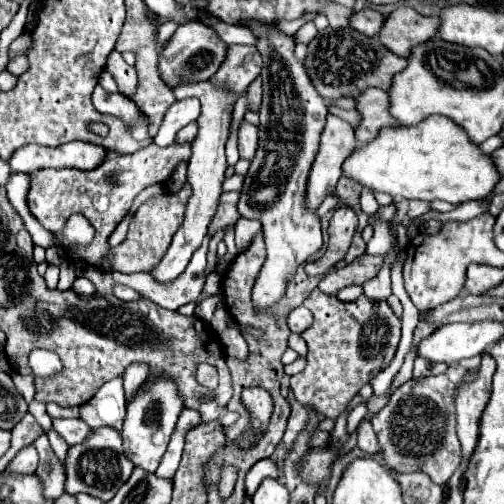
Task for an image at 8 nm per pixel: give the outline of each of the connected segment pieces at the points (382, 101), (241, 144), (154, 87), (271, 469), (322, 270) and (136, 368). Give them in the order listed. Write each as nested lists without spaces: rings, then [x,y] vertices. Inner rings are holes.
[[[368,88],[358,100],[358,110],[362,114],[362,124],[356,130],[356,144],[362,148],[364,144],[376,138],[380,128],[396,128],[400,126],[394,116],[388,112],[388,92],[380,88]]]
[[[242,120],[240,128],[238,128],[238,150],[240,150],[240,158],[248,158],[252,160],[258,148],[258,128],[252,126],[250,122]]]
[[[152,42],[148,44],[148,48],[134,54],[136,54],[136,72],[138,72],[138,90],[132,100],[152,120],[152,124],[148,126],[148,134],[156,136],[166,110],[174,102],[174,94],[168,88],[168,84],[160,80],[160,72],[156,68],[158,44]]]
[[[270,458],[260,460],[260,462],[256,462],[256,464],[252,466],[252,470],[250,470],[248,476],[246,476],[246,492],[252,496],[266,478],[272,478],[272,480],[278,480],[278,478],[280,478],[278,466],[276,466],[274,460],[270,460]]]
[[[342,204],[330,220],[330,226],[328,226],[330,240],[328,240],[324,256],[316,262],[306,262],[306,266],[304,266],[306,274],[324,276],[340,258],[344,258],[346,250],[350,248],[356,226],[358,226],[358,216],[354,214],[354,210],[350,206]]]
[[[134,364],[132,368],[126,370],[126,374],[124,374],[126,402],[132,402],[132,400],[134,400],[138,388],[140,388],[140,384],[146,380],[146,376],[148,376],[148,366],[146,366],[146,364],[144,364],[144,366],[142,366],[142,364]]]

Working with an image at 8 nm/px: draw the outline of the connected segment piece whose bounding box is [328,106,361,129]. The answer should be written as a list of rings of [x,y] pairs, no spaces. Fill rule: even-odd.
[[[328,106],[328,112],[332,112],[332,114],[346,120],[354,129],[357,128],[361,118],[359,112],[356,110],[342,110],[338,106]]]

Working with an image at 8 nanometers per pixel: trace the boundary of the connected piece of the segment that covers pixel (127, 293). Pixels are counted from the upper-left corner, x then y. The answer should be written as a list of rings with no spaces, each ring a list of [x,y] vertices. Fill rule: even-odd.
[[[116,284],[114,286],[114,296],[118,298],[118,300],[138,300],[140,298],[140,294],[136,292],[136,290],[132,290],[132,288],[128,288],[128,286],[122,286],[122,284]]]

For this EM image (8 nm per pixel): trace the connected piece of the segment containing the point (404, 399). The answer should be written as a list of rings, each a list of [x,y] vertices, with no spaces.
[[[446,374],[428,376],[420,382],[408,380],[390,398],[390,402],[372,418],[374,432],[382,446],[384,462],[396,472],[422,470],[434,484],[446,484],[460,464],[462,448],[456,436],[454,384]]]

